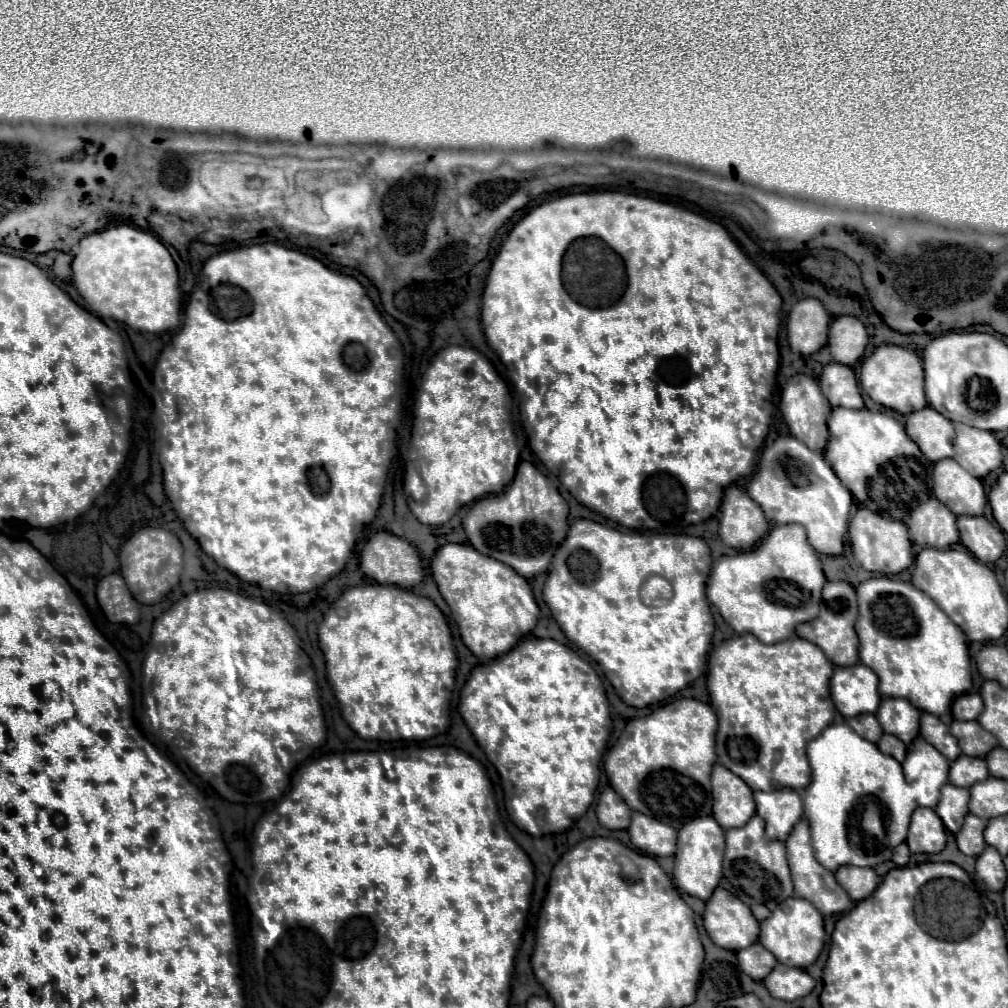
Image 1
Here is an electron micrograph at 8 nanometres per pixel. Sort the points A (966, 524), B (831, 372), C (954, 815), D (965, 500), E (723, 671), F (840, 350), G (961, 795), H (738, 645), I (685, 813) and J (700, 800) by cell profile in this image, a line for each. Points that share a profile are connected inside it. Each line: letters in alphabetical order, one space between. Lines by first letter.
A
B
C G
D
E H
F
I J

